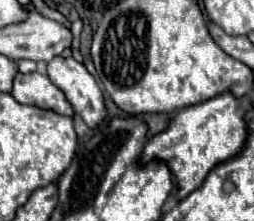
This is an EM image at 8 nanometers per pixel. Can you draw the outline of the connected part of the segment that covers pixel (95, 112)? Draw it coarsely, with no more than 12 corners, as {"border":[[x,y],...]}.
{"border":[[56,56],[48,78],[96,128],[108,118],[104,92],[84,64]]}

